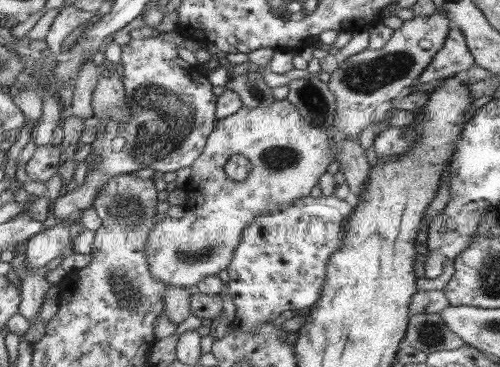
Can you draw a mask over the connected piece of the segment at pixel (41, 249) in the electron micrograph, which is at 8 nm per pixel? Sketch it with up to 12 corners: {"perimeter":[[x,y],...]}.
{"perimeter":[[176,32],[122,45],[130,117],[101,119],[88,172],[27,240],[27,268],[70,245],[108,179],[202,155],[212,84]]}

